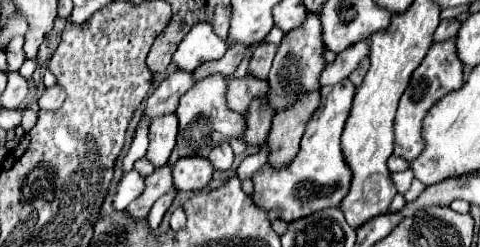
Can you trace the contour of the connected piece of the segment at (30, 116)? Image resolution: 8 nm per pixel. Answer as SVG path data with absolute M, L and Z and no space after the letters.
M24 106L24 108L20 108L20 110L22 110L22 122L20 122L20 126L28 132L28 130L36 124L38 114L36 114L36 110L32 110L32 108L28 108L28 106Z

